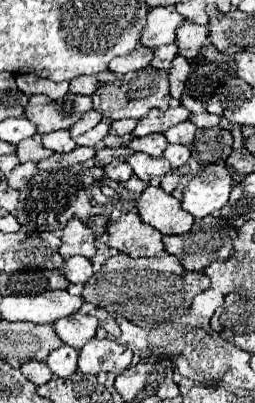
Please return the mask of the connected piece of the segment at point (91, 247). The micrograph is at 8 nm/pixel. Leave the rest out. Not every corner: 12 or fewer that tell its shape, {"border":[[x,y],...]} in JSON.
{"border":[[79,218],[61,232],[59,254],[91,258],[95,232]]}

